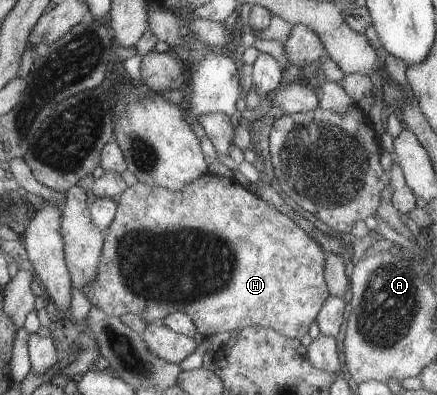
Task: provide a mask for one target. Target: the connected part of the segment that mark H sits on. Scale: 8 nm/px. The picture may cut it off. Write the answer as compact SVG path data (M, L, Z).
M201 174L182 190L175 191L161 186L147 185L138 182L127 186L117 199L118 206L115 217L109 224L107 235L104 237L102 252L96 267L96 276L87 284L82 292L87 295L93 306L104 311L108 316L120 317L124 313L139 315L145 322L162 320L173 312L183 312L195 322L199 333L212 336L223 331L239 331L247 326L263 326L277 330L281 335L290 338L302 338L308 333L311 323L316 320L317 314L325 300L330 296L328 285L324 276L325 252L322 247L303 231L290 217L267 203L236 178L226 178L217 174Z

